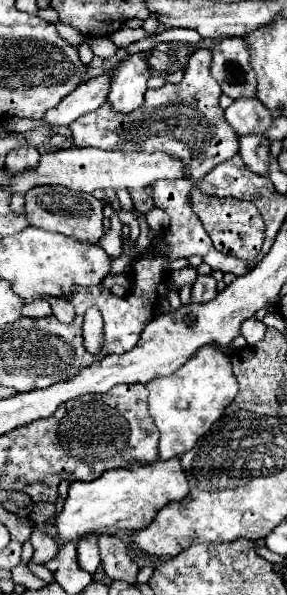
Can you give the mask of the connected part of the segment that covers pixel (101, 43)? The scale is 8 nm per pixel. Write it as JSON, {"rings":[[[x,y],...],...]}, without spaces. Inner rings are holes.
{"rings":[[[98,36],[89,38],[88,43],[95,56],[107,59],[116,53],[117,46],[107,38],[109,37]]]}

